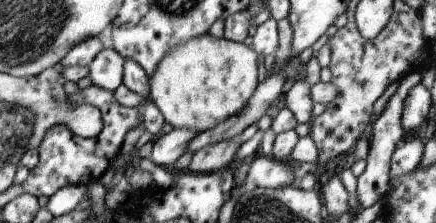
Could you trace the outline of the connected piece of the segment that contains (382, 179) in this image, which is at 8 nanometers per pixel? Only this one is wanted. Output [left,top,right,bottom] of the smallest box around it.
[355,71,420,202]

